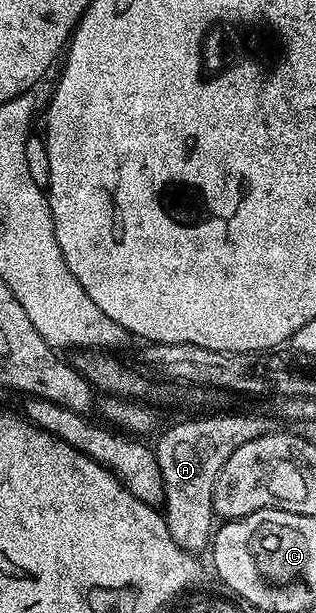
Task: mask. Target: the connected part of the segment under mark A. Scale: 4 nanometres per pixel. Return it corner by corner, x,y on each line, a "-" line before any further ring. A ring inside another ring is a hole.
205,415
202,419
185,419
182,423
177,423
174,427
169,427
155,442
155,450
157,452
157,460
159,461
159,470
163,473
163,489
165,490
165,501
163,504
163,514
165,524
171,533
171,541
175,541
175,545
179,545
182,551
190,553
201,553
201,550
210,546
213,532
215,530
215,522
213,523
213,503
215,507
215,496
219,491
219,480
221,472
224,471
227,465
227,457
231,457
231,453
235,453
235,449
239,449
239,445
243,445
247,441
255,441
264,435
272,435
278,430
276,418
268,419
265,415

